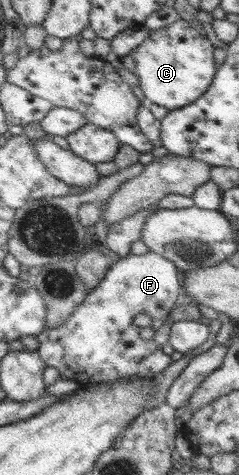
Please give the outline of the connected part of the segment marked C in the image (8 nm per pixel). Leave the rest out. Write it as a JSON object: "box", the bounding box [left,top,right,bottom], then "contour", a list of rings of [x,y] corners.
{"box":[132,20,218,109],"contour":[[[177,20],[163,28],[151,30],[132,52],[135,76],[147,103],[156,103],[167,109],[181,109],[207,91],[218,68],[213,56],[215,46],[207,38],[199,20]]]}

